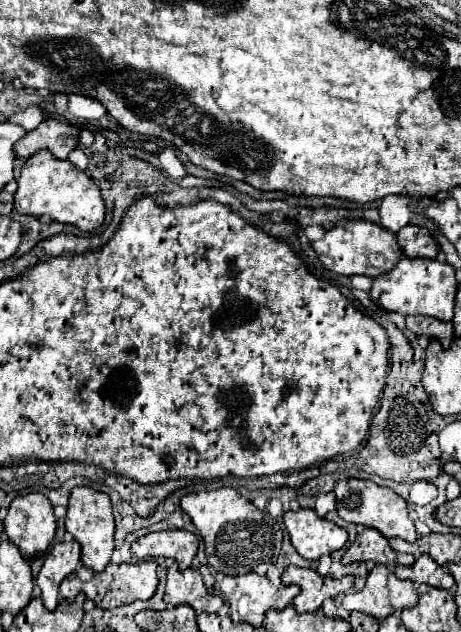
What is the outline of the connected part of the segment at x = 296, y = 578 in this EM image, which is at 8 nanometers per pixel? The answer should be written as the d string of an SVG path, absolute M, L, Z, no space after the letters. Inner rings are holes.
M289 565L281 575L281 581L301 587L301 593L295 597L293 605L297 613L305 613L305 611L317 611L325 599L339 592L345 592L347 583L350 589L354 584L354 577L349 575L342 579L323 578L313 569L301 569Z

